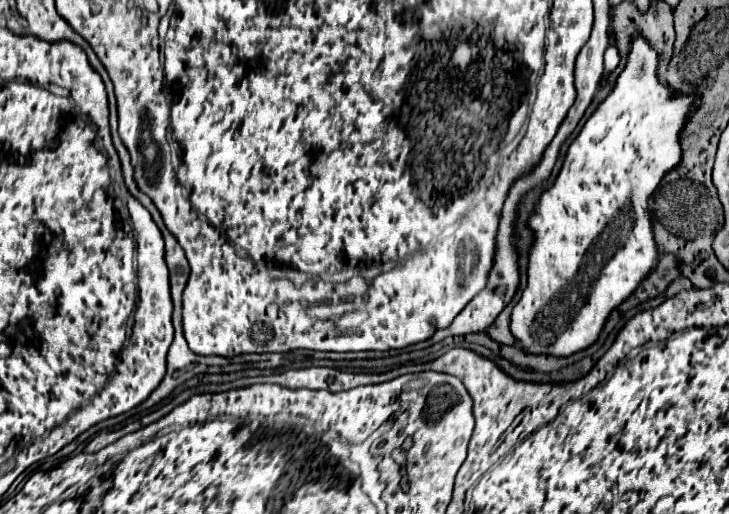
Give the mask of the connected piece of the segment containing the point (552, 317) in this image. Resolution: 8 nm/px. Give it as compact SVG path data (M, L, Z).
M634 37L632 41L632 49L628 55L628 63L622 71L622 75L618 77L614 89L610 91L610 95L596 107L596 111L590 115L590 119L586 121L586 125L582 127L580 135L576 137L576 141L570 145L562 171L558 173L554 185L542 193L540 197L540 205L536 207L536 215L530 217L530 229L534 231L536 239L540 237L540 241L534 239L534 247L530 253L530 263L528 263L528 285L522 293L522 299L516 303L514 311L512 311L512 335L522 343L522 349L528 353L552 353L552 355L570 355L576 353L580 349L586 349L588 345L592 345L598 339L598 333L604 325L604 321L608 319L610 311L614 307L618 307L628 295L634 293L636 285L656 267L658 263L658 251L656 251L656 243L652 237L652 227L650 227L650 213L648 213L648 193L654 193L654 189L658 187L662 175L670 169L674 169L680 161L680 143L678 143L678 133L684 127L684 121L690 113L692 105L700 105L700 97L694 95L676 95L670 87L662 87L656 81L656 53L652 53L650 45L642 39L642 37Z

